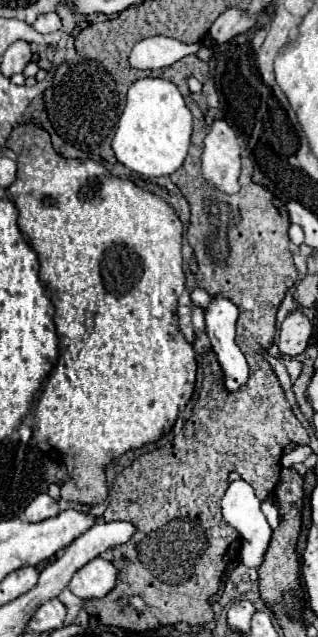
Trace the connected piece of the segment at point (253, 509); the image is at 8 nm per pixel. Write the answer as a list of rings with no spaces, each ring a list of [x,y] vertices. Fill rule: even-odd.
[[[245,480],[231,482],[221,500],[221,508],[225,522],[237,528],[243,538],[241,562],[249,568],[259,568],[271,540],[271,528],[253,488]]]

